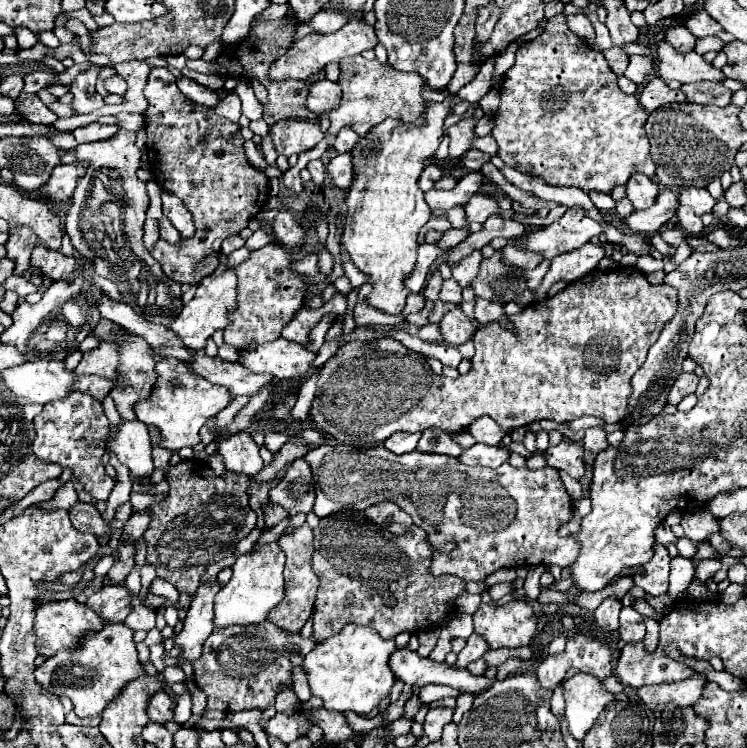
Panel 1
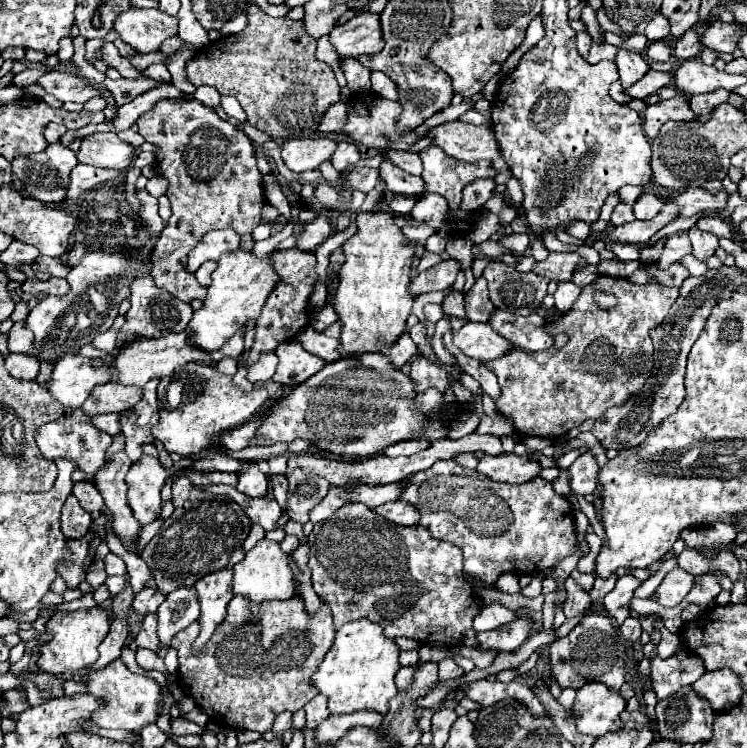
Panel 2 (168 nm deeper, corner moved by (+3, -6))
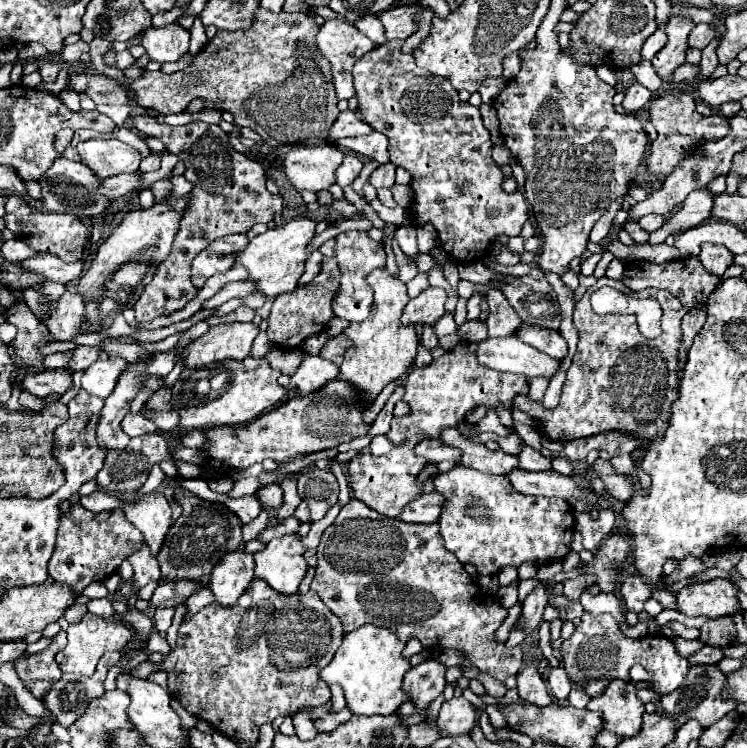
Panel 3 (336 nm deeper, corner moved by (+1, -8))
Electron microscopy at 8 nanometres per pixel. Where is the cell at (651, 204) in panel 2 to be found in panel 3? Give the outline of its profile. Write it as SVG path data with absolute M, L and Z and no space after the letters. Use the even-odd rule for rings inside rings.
M647 214L647 216L643 216L643 218L639 220L639 226L641 226L645 232L655 232L657 228L663 226L663 222L665 222L663 216L659 216L659 214Z

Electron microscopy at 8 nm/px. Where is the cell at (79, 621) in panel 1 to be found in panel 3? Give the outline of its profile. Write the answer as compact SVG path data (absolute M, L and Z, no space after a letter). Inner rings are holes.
M85 614L83 620L79 624L71 624L67 630L67 648L63 652L57 654L57 664L63 672L71 672L71 674L81 674L81 676L93 676L95 666L99 662L99 658L105 652L113 652L113 650L123 650L131 640L133 640L133 630L131 626L127 626L125 622L117 620L117 618L99 618L93 614Z

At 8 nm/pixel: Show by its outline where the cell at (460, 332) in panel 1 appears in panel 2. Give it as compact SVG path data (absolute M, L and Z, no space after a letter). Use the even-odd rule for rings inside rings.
M467 322L459 330L453 332L453 344L467 356L477 358L481 362L503 356L511 348L515 348L509 340L501 338L491 330L489 324L483 322Z

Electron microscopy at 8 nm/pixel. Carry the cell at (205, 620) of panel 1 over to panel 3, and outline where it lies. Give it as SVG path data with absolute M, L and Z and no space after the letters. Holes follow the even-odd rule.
M245 550L231 552L231 556L223 556L223 560L219 560L209 576L209 588L221 606L237 602L255 576L253 568L253 554L247 554Z

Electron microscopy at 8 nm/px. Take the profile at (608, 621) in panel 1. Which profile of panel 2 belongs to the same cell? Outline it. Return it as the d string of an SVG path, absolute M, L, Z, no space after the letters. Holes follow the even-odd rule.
M625 574L617 580L617 586L603 598L605 612L613 622L623 624L623 620L629 616L629 600L633 598L633 592L639 584L641 580L631 574Z

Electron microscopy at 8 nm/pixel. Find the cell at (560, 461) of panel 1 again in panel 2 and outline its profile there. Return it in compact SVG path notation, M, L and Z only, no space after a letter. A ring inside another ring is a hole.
M589 452L581 454L571 464L569 474L571 476L570 487L573 494L569 496L568 500L574 510L580 510L580 505L577 500L579 496L591 494L597 488L597 484L599 484L597 472L599 472L599 466L597 466L593 454L589 454Z

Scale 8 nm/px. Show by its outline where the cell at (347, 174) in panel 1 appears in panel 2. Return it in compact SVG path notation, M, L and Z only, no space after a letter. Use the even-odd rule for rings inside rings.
M351 168L349 174L345 176L345 184L351 186L353 190L361 190L361 192L371 192L379 182L379 172L373 168Z

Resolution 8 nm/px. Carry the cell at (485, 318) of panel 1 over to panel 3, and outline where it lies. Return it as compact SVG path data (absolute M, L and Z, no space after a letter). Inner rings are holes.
M523 324L515 336L531 346L535 346L537 350L557 358L557 360L563 360L567 356L567 342L563 340L563 336L555 330L547 330L547 328L537 328L537 326L529 326L529 324Z

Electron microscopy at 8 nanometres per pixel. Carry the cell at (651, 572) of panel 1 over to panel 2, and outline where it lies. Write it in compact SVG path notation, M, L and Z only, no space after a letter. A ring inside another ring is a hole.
M675 568L671 570L663 582L659 584L659 588L655 590L655 596L657 596L657 604L661 606L677 606L685 594L691 590L693 586L693 576L683 572L681 568Z

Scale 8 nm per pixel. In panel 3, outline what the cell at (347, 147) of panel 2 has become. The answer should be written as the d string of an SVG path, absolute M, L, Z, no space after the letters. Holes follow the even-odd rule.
M347 154L345 160L343 160L343 164L337 168L337 184L343 186L343 188L349 186L359 176L361 168L363 168L363 162L357 156Z

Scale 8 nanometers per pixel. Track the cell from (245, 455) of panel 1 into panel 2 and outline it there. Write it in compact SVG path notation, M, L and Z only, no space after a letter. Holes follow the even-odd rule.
M243 462L243 468L237 472L237 486L235 488L247 496L259 498L259 496L267 494L267 486L269 486L267 478L259 470L259 466L255 462Z

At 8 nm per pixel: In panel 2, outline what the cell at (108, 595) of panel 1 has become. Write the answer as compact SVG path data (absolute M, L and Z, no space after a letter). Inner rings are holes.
M143 588L141 592L135 594L135 600L133 600L133 610L141 616L147 616L147 614L153 614L157 612L157 608L161 606L161 602L165 600L165 596L159 592L159 590L153 590L153 588Z

